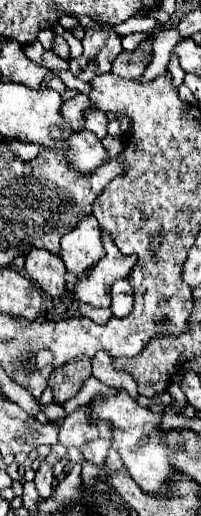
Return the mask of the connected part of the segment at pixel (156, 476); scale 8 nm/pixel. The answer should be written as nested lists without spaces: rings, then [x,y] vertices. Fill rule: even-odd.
[[[121,390],[117,396],[105,396],[105,402],[101,402],[101,400],[103,400],[103,396],[97,396],[93,400],[93,404],[91,404],[91,418],[113,422],[111,446],[119,450],[119,454],[121,454],[121,458],[125,462],[125,468],[129,470],[131,478],[139,484],[141,490],[145,490],[149,494],[163,496],[163,486],[165,486],[167,478],[171,474],[175,474],[177,470],[173,466],[169,466],[169,460],[167,460],[171,450],[165,444],[165,434],[167,432],[159,428],[161,414],[153,414],[147,408],[139,406],[125,390]],[[143,436],[149,436],[149,442],[139,448],[139,440]]]

